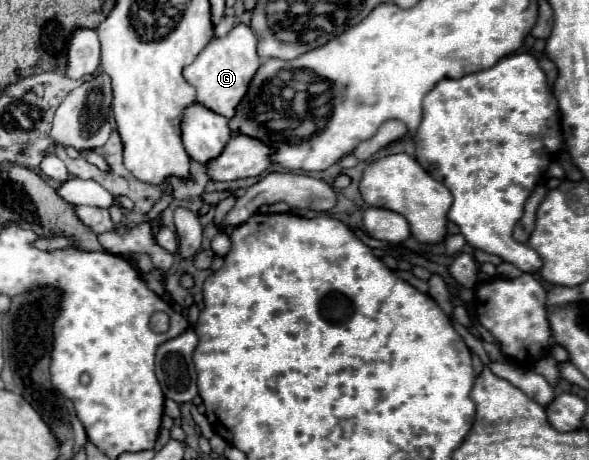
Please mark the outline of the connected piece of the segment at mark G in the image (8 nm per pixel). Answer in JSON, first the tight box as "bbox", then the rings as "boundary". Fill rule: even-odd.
{"bbox":[183,24,261,120],"boundary":[[[239,24],[227,36],[211,40],[201,50],[195,62],[183,70],[185,80],[197,90],[199,104],[205,104],[205,108],[213,108],[213,112],[221,112],[221,116],[225,116],[227,120],[233,118],[233,112],[237,110],[241,96],[245,96],[249,82],[253,80],[257,68],[261,66],[261,60],[255,52],[255,44],[257,44],[257,38],[253,36],[251,28],[245,24]]]}

